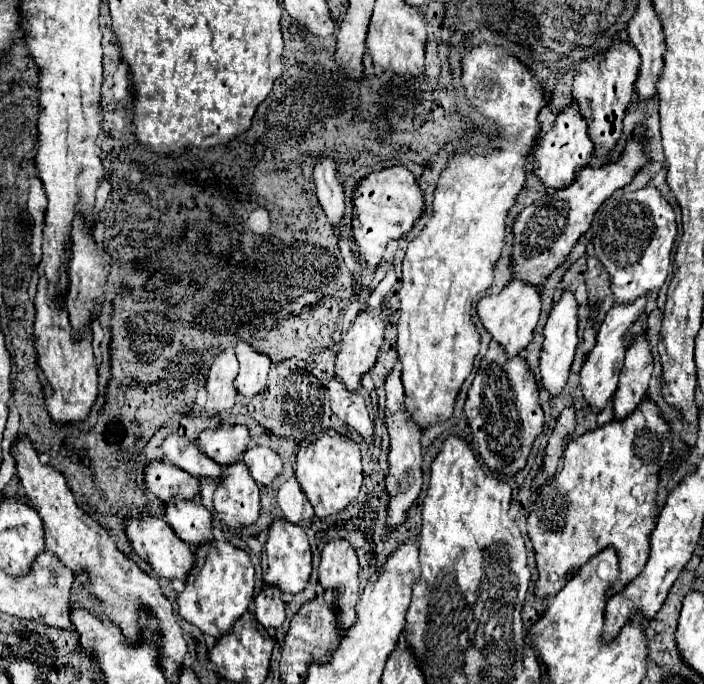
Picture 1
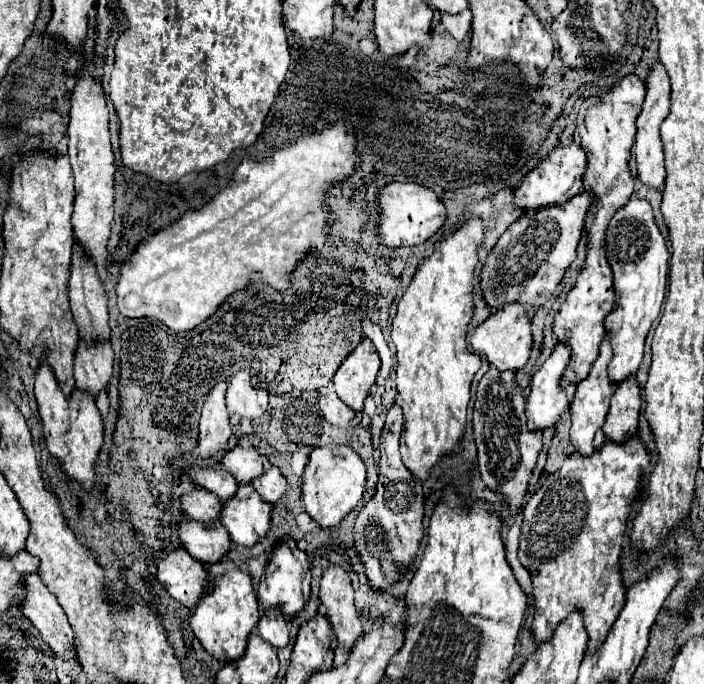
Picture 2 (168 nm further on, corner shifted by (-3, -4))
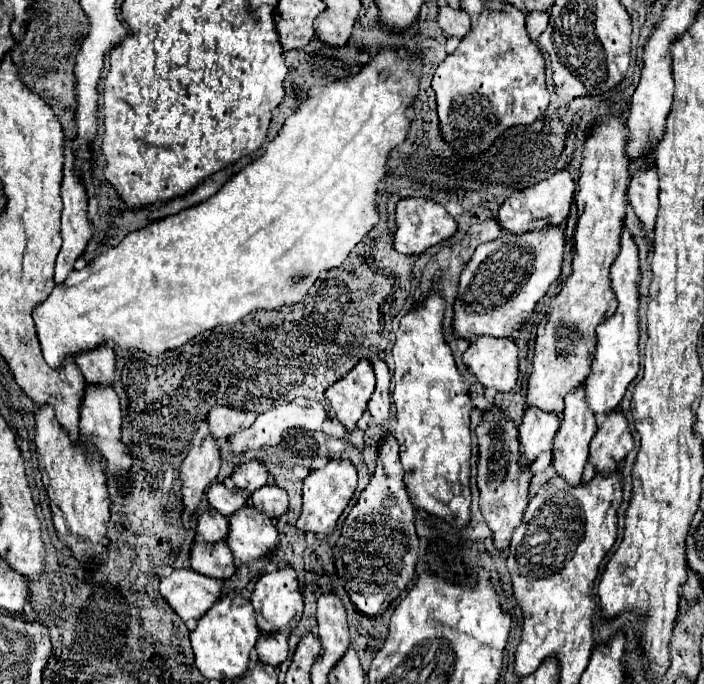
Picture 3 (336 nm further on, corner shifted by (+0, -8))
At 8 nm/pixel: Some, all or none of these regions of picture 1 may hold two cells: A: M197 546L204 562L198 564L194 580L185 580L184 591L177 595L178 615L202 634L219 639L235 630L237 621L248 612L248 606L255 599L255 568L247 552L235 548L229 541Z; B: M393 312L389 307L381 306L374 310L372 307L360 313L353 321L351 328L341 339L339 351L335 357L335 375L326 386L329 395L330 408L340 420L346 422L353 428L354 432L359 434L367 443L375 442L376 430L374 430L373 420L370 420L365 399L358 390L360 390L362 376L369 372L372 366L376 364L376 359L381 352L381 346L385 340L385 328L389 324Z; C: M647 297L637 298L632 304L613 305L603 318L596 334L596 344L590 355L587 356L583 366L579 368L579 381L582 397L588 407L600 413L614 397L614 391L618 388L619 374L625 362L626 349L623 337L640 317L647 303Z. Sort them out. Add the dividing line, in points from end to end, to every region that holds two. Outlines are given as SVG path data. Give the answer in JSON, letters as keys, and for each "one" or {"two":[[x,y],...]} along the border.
{"A":"one","B":{"two":[[336,378],[350,391],[357,392]]},"C":"one"}

